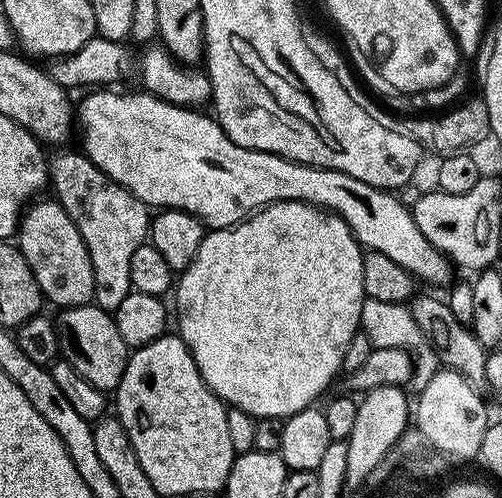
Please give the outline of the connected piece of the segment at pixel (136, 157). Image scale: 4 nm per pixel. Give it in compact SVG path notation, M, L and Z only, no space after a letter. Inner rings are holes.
M107 87L100 88L98 91L91 91L83 102L77 105L77 125L83 128L83 145L82 152L87 154L90 161L96 165L105 175L109 175L109 179L113 179L119 185L124 185L134 197L141 199L148 207L154 207L156 210L164 209L180 209L186 213L191 213L203 222L208 230L228 229L230 225L238 225L244 217L260 210L265 205L275 205L278 201L304 201L307 205L318 205L321 209L326 209L329 213L335 213L341 220L347 224L353 231L353 235L363 246L364 250L372 249L373 251L381 251L381 255L389 255L389 259L393 259L393 263L401 263L401 267L405 267L405 271L409 271L420 282L428 281L431 285L446 286L452 280L451 269L452 262L439 250L433 247L433 243L429 243L429 239L425 239L425 235L421 235L421 227L417 227L414 212L410 208L407 209L398 201L394 192L386 189L378 189L369 183L361 183L361 179L353 179L353 175L345 175L336 169L319 169L315 165L302 165L296 161L285 159L281 155L273 155L265 151L257 151L249 147L241 147L237 143L233 143L233 139L229 139L229 135L225 135L225 131L219 126L214 116L207 117L195 107L186 105L174 105L168 101L163 101L159 97L154 97L146 91L138 91L139 93L110 93L112 90Z

